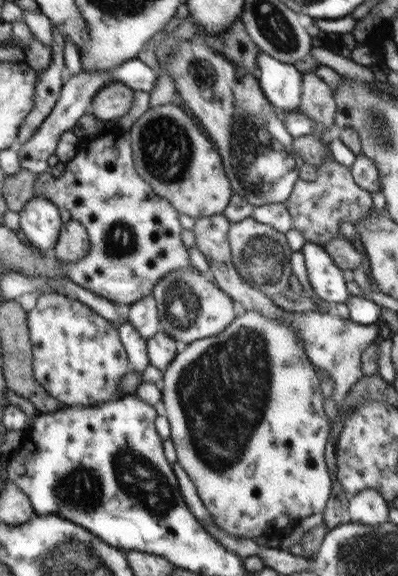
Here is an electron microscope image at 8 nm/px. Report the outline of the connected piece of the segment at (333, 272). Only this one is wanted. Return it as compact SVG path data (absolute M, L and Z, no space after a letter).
M306 242L301 251L314 292L333 305L345 302L351 295L347 289L348 274L336 266L324 246Z

